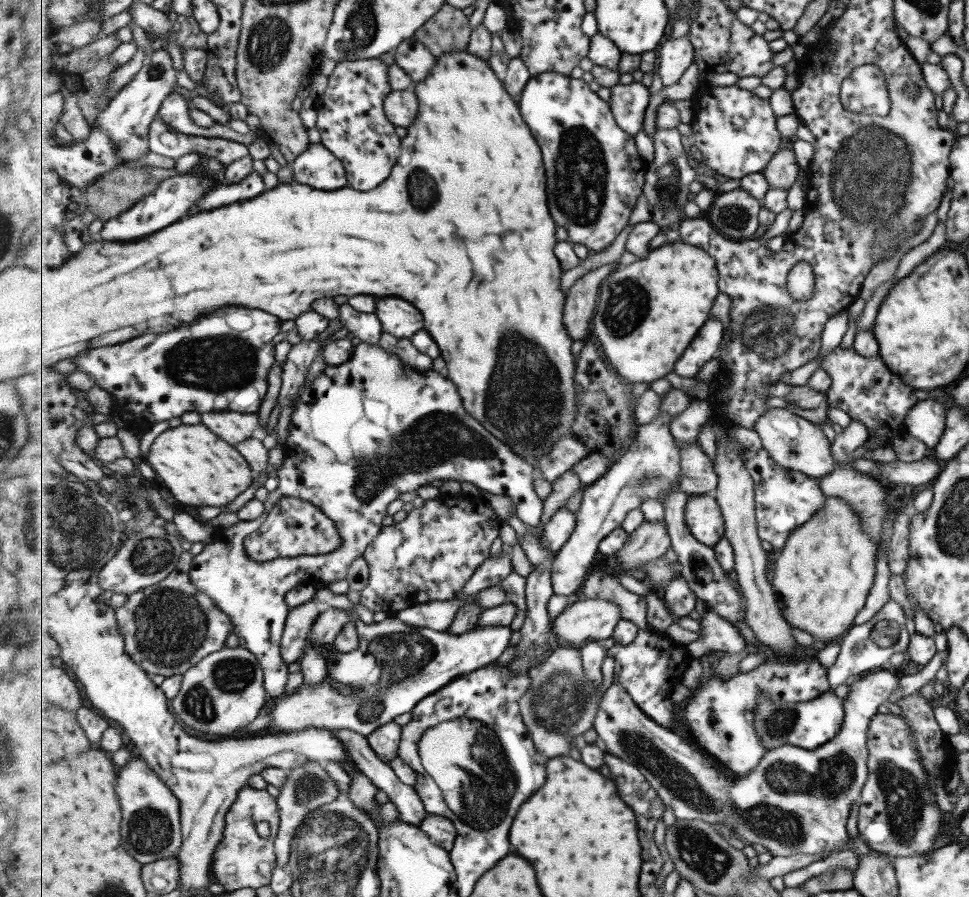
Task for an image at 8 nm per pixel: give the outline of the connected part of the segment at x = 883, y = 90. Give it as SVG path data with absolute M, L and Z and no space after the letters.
M878 66L855 67L839 84L839 103L857 115L885 116L890 102L883 73Z

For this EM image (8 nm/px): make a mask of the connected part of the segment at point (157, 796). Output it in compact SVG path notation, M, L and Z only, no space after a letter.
M133 758L121 772L119 772L119 800L123 804L123 846L131 848L131 856L137 856L142 864L169 858L178 855L183 844L182 835L182 802L178 796L167 786L167 783L151 770L151 766L141 760Z

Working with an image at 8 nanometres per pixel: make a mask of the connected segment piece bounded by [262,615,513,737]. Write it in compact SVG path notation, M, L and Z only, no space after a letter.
M390 616L389 620L384 620L383 622L365 624L365 622L357 622L359 626L359 636L360 645L355 652L341 652L341 651L330 651L327 653L327 660L329 663L328 676L323 683L320 684L304 684L297 692L285 692L282 696L273 697L274 706L271 712L271 723L262 732L269 731L281 731L281 732L293 732L298 730L305 730L307 727L317 727L319 729L349 729L358 732L359 734L368 737L371 733L374 733L379 727L393 722L397 716L405 714L405 712L412 712L412 710L427 696L431 696L436 693L441 688L445 688L447 684L461 678L462 676L467 676L471 674L471 671L477 670L478 668L483 668L484 666L495 663L498 658L503 656L503 653L511 646L511 636L513 636L513 630L511 626L489 626L481 625L480 627L475 627L473 630L466 632L461 635L453 635L447 632L437 632L436 630L423 627L412 627L405 624L403 621L399 622L396 616Z

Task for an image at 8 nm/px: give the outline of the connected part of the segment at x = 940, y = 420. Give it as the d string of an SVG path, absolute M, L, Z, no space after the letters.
M921 400L905 414L903 425L907 429L907 435L923 442L930 451L945 430L945 414L946 410L935 400Z

